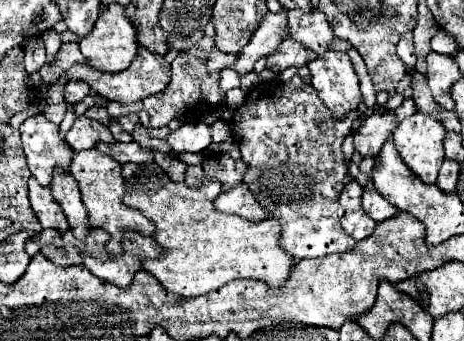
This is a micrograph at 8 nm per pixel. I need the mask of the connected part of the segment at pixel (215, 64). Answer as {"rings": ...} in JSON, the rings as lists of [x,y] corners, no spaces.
{"rings":[[[215,46],[209,54],[207,66],[209,66],[209,70],[221,70],[221,68],[227,68],[231,64],[231,60],[235,60],[235,54],[225,54]]]}

